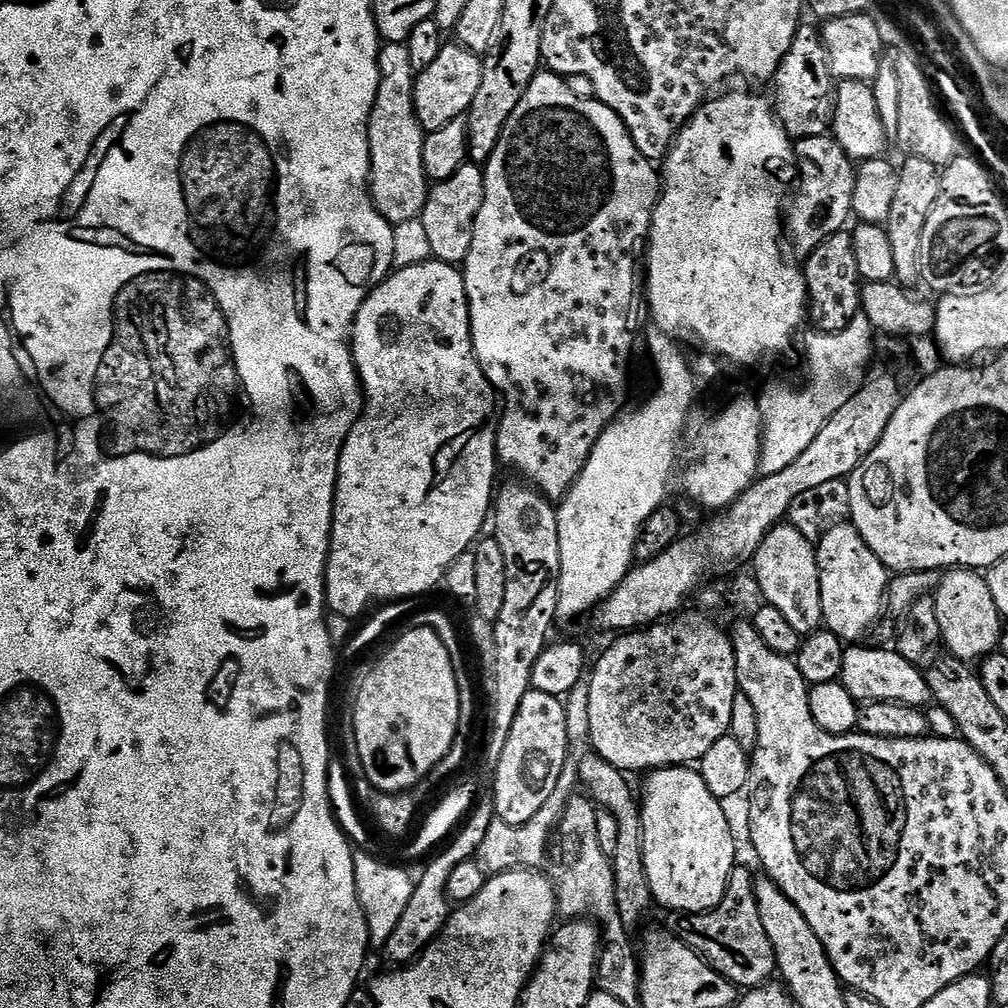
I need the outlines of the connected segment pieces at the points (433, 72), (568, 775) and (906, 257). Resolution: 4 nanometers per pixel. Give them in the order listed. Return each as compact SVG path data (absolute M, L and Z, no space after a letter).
M455 42L445 43L442 54L434 58L434 63L418 73L414 86L414 110L425 133L439 130L446 122L454 122L467 113L478 95L478 86L482 86L483 69L483 59L477 53Z
M570 758L564 763L558 786L554 786L554 794L546 798L546 803L538 809L538 814L534 814L534 818L530 818L530 822L511 824L498 818L492 819L490 830L486 830L486 838L482 838L482 846L478 853L478 861L480 860L481 866L485 868L485 873L512 872L516 868L539 869L548 855L548 842L552 839L552 831L556 829L556 824L564 813L564 807L572 800L579 784L580 760Z
M908 156L905 161L898 168L898 191L894 194L894 206L891 207L890 218L886 222L886 231L894 250L895 279L905 286L916 286L924 278L922 230L926 230L926 218L930 218L930 210L934 210L938 202L941 169L936 168L934 162L926 162L926 158Z

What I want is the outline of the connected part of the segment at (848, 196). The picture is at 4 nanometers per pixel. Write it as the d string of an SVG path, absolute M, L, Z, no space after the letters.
M825 134L795 141L796 167L798 169L798 191L794 199L786 208L786 240L792 243L794 251L800 258L806 258L826 238L830 238L835 232L845 231L847 220L852 216L852 203L854 202L854 184L856 182L856 168L854 161L848 157L846 150L831 135Z

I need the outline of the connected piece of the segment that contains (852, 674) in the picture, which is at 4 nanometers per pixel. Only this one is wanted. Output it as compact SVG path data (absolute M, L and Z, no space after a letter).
M864 646L845 647L842 658L842 674L839 683L858 702L892 702L905 704L911 708L923 709L933 703L932 691L926 682L924 672L917 665L906 662L891 647L888 648L860 648Z

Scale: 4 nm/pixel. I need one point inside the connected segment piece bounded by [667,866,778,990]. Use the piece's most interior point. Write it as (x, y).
(730, 938)

